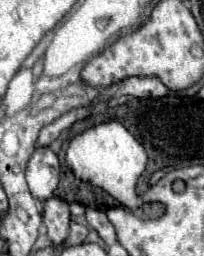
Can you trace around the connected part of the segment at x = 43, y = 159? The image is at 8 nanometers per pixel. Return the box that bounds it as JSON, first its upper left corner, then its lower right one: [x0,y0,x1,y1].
[26,147,60,201]

